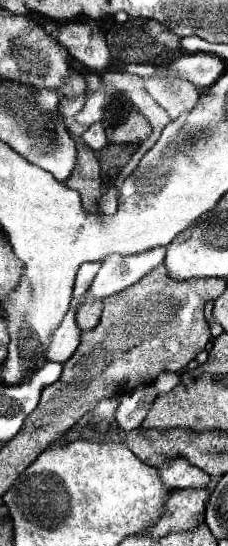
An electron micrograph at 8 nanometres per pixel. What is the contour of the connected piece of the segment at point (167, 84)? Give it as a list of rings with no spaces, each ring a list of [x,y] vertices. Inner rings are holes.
[[[163,74],[163,78],[145,80],[145,88],[157,100],[157,104],[167,110],[171,120],[175,120],[183,112],[195,108],[197,100],[199,100],[199,96],[203,92],[195,84],[191,84],[187,80],[167,78],[167,74]]]

